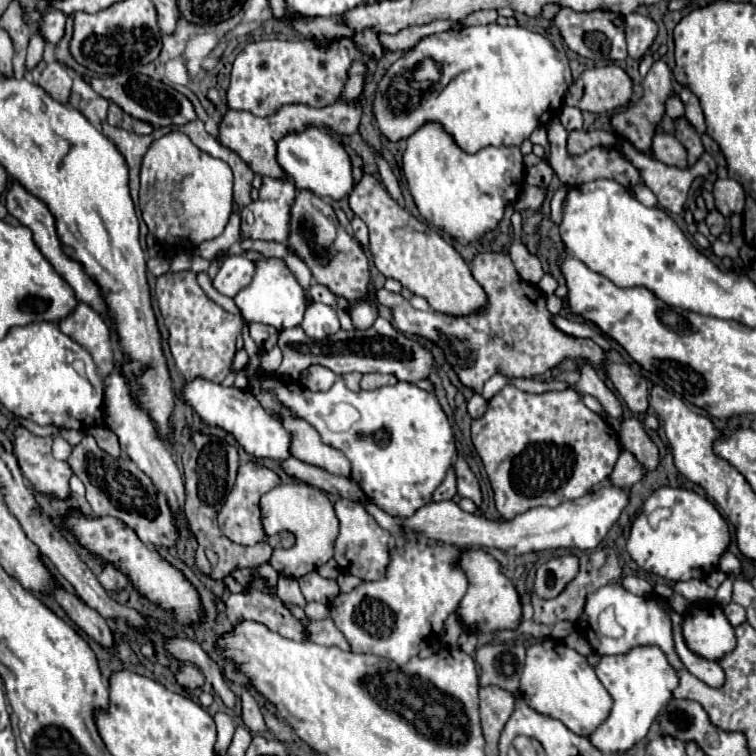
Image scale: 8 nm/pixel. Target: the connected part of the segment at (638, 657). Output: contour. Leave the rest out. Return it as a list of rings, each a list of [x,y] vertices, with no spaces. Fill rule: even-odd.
[[[637,647],[627,655],[603,655],[595,667],[595,673],[613,697],[613,709],[609,717],[589,735],[589,741],[603,755],[629,751],[635,743],[645,739],[661,707],[671,699],[677,683],[675,669],[667,663],[667,657],[659,651],[659,647]]]

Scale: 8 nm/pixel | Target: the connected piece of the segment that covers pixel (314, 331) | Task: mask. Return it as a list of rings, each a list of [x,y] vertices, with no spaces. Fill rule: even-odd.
[[[311,303],[307,307],[301,327],[313,339],[325,339],[327,335],[333,335],[341,329],[335,309],[323,303]]]

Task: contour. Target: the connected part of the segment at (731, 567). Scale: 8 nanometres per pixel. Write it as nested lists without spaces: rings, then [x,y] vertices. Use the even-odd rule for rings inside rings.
[[[725,551],[725,553],[721,555],[719,569],[721,569],[723,573],[733,573],[733,575],[739,575],[739,573],[741,573],[741,563],[739,563],[739,559],[737,559],[733,553]]]

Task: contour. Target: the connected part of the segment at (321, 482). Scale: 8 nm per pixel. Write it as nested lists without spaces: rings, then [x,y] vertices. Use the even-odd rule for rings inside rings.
[[[287,457],[281,461],[281,469],[289,475],[289,477],[295,477],[307,485],[313,485],[325,493],[331,493],[331,495],[339,495],[343,499],[351,499],[351,501],[357,501],[357,499],[365,499],[363,491],[359,491],[359,487],[349,479],[349,477],[337,477],[337,475],[331,475],[315,465],[309,465],[309,463],[303,463],[295,457]]]

